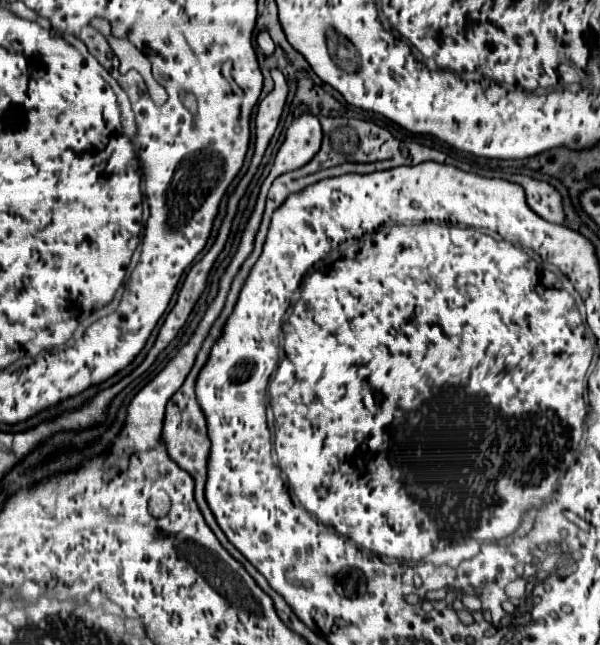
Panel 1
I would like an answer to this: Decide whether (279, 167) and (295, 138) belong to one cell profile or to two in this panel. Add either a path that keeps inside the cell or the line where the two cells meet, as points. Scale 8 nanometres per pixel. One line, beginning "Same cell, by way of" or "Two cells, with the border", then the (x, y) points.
Same cell, by way of (278, 166)

